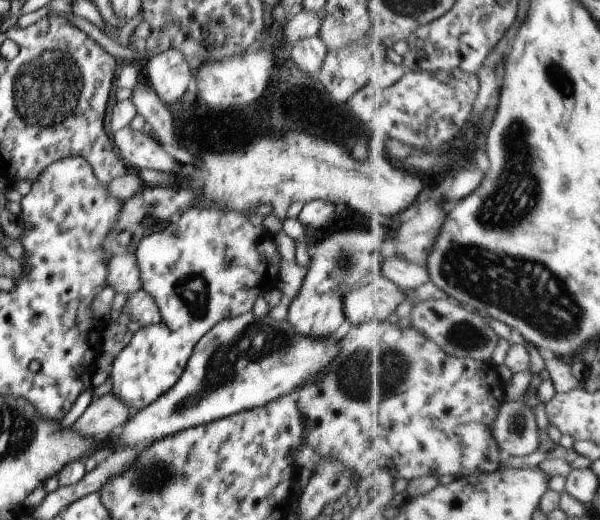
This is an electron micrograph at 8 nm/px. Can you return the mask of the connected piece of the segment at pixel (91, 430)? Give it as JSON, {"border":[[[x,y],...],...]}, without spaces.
{"border":[[[109,392],[94,398],[71,428],[84,438],[105,440],[109,435],[124,428],[130,418],[132,414],[128,404],[124,404],[120,398]]]}

